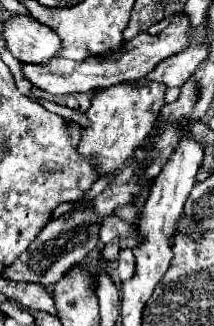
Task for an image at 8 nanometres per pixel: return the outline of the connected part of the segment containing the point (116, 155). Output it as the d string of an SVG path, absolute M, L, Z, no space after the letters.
M128 81L128 83L118 83L106 89L96 89L92 97L92 105L86 111L90 125L84 127L82 139L80 139L80 153L88 155L94 159L94 165L100 175L108 175L134 153L134 149L144 141L148 135L148 129L152 129L152 121L160 115L160 109L164 107L164 93L166 85L158 81Z

